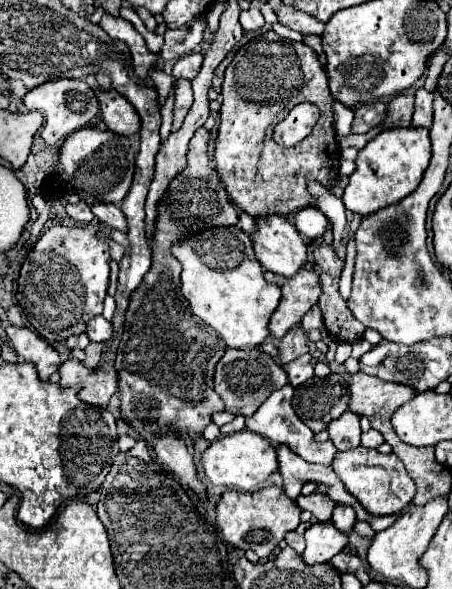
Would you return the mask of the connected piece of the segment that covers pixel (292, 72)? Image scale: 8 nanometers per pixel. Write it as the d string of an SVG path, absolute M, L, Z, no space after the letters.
M273 30L255 36L253 42L245 44L227 66L221 96L221 122L213 158L221 182L237 210L243 210L253 218L261 216L261 210L265 210L265 202L257 198L257 182L253 182L253 178L257 178L261 142L265 142L265 130L281 122L281 118L299 102L313 102L321 110L321 130L317 130L317 138L321 138L321 146L325 146L325 162L329 162L329 178L333 178L333 158L339 158L331 112L333 96L329 92L325 70L307 44L279 38Z

